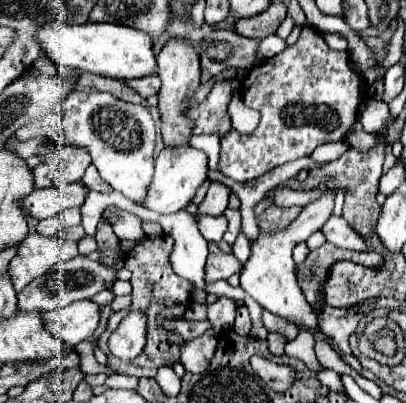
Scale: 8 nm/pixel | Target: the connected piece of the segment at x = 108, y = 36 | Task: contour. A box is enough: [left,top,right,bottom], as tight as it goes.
[38,23,156,79]

